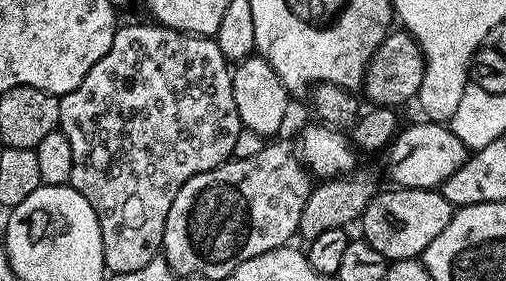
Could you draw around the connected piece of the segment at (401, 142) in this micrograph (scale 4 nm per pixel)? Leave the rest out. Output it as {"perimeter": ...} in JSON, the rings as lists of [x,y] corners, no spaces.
{"perimeter":[[[423,120],[422,125],[410,125],[401,130],[385,150],[386,173],[395,186],[404,189],[437,190],[466,162],[466,144],[445,124]]]}

